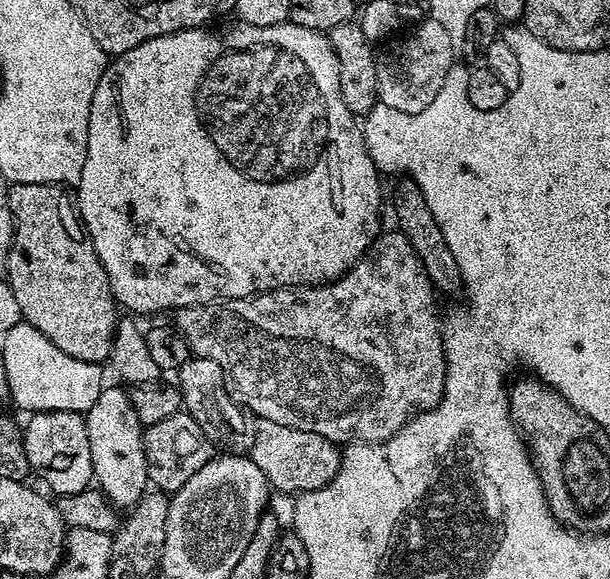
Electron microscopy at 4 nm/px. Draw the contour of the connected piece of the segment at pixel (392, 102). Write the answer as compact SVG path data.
M430 17L422 18L416 26L406 30L392 42L395 45L395 51L382 60L381 73L377 76L377 98L380 103L391 109L399 109L399 113L419 113L423 109L427 109L427 105L431 105L431 101L435 101L435 93L439 93L439 89L443 89L443 81L447 77L447 73L454 70L455 43L443 26Z

